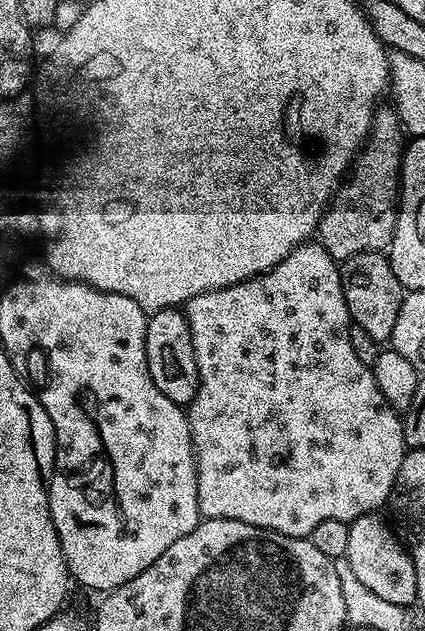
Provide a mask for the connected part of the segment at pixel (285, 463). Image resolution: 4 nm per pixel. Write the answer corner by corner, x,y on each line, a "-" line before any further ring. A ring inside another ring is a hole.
308,240
302,246
293,248
289,256
281,260
272,270
266,270
229,288
217,288
193,296
185,303
189,332
193,336
193,356
199,369
199,387
191,405
186,407
191,443
195,449
197,468
197,504
203,518
228,518
241,520
245,524
260,526
285,536
310,538
313,528
321,520
341,520
350,524
366,514
374,514
378,506
388,505
395,489
397,472
408,449
403,439
403,424
400,415
381,396
377,380
373,380
370,366
357,358
351,343
349,327
352,325
349,308
345,304
345,292
339,275
341,266
318,241

